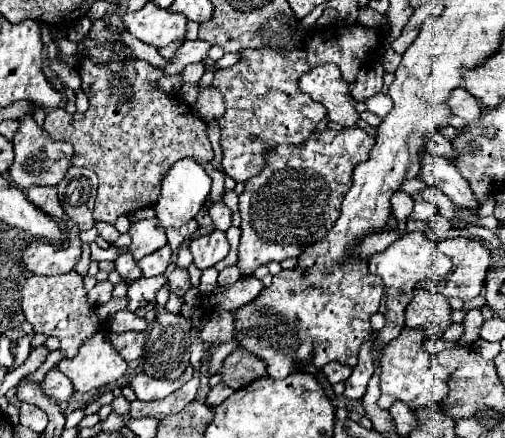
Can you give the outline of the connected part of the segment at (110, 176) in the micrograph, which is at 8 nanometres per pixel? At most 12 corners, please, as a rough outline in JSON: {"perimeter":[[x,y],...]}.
{"perimeter":[[146,60],[78,66],[84,114],[44,128],[98,180],[94,220],[154,206],[180,158],[214,158]]}

